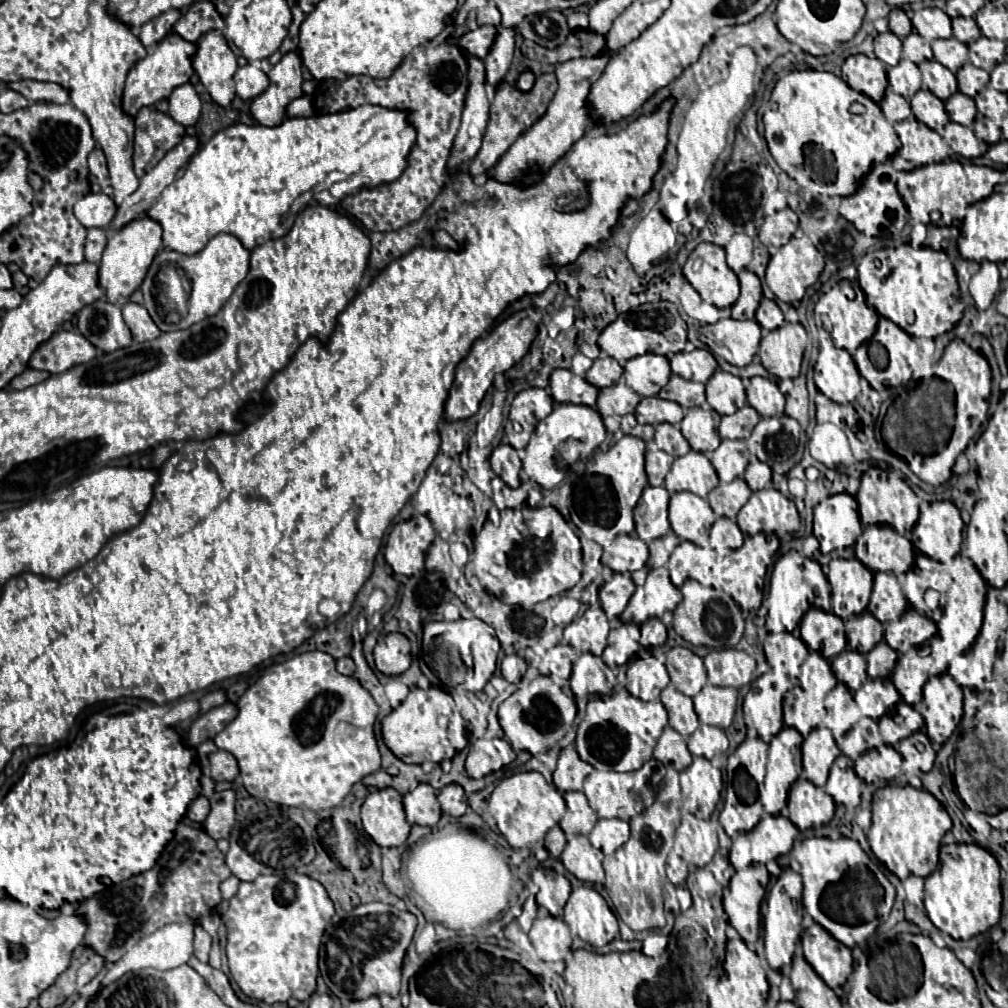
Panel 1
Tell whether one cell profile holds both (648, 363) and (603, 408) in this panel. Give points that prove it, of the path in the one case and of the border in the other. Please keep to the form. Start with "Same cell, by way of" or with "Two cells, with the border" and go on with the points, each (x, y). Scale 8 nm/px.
Two cells, with the border (625, 382), (631, 390), (637, 392), (639, 396), (642, 396), (642, 398)

